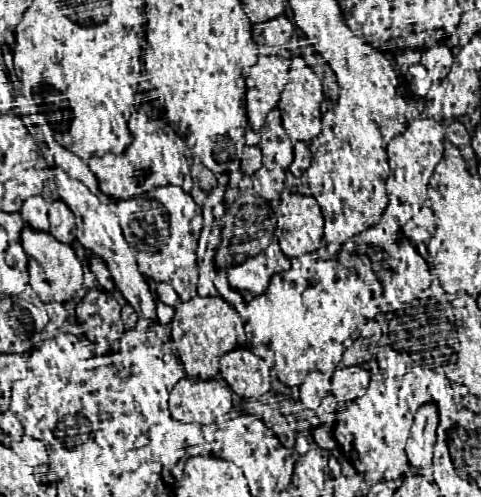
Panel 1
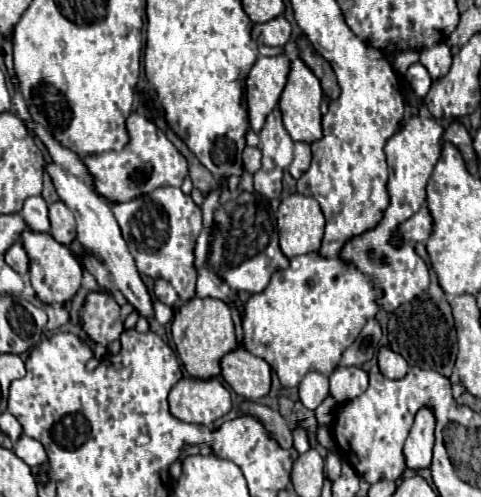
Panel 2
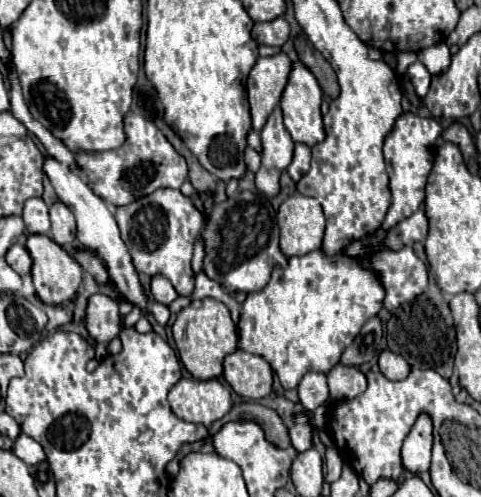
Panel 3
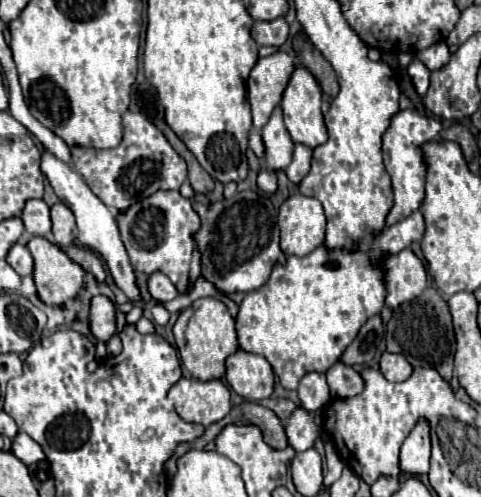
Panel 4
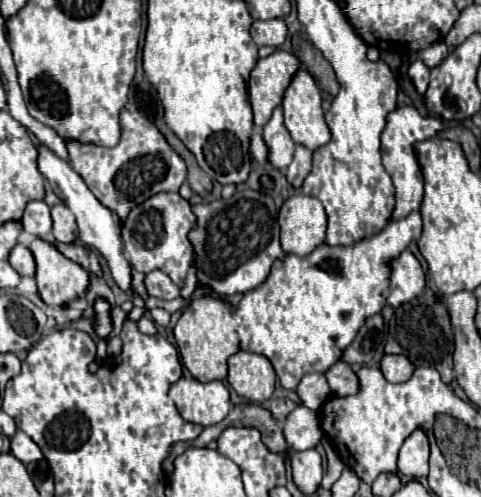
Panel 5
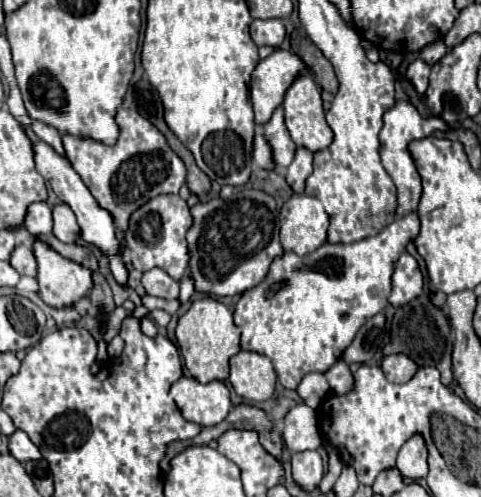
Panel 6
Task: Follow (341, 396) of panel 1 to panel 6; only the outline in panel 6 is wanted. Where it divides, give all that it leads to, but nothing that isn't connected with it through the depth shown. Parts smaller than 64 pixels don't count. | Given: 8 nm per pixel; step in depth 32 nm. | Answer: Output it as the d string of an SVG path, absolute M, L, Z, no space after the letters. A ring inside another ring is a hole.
M338 360L326 372L326 378L328 378L332 392L348 392L348 388L352 388L352 372L344 360Z

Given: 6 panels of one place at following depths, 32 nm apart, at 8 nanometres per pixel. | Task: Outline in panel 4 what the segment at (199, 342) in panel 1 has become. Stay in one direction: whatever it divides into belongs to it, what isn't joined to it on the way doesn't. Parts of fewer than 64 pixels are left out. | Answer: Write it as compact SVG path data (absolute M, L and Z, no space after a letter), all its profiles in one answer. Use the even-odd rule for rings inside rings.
M200 298L182 310L180 318L174 324L174 340L182 364L196 380L202 382L220 380L226 374L226 358L238 350L234 318L230 316L226 304L218 298Z

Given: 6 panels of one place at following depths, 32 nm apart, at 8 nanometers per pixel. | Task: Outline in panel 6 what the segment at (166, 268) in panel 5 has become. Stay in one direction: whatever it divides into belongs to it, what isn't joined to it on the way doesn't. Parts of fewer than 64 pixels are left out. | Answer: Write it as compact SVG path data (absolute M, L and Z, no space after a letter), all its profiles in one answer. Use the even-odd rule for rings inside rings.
M176 194L156 196L148 204L138 208L132 214L128 236L126 236L126 248L134 268L140 272L162 268L174 280L180 280L188 268L188 244L184 236L190 226L192 226L192 216L190 216L188 204Z

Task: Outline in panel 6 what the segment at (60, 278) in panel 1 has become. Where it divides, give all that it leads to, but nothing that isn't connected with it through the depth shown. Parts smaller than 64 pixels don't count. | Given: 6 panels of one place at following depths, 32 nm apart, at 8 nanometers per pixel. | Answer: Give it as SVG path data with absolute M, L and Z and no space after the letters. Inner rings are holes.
M44 242L32 244L38 260L38 284L42 300L52 308L66 308L84 298L92 288L92 270L76 264L58 252L52 252Z

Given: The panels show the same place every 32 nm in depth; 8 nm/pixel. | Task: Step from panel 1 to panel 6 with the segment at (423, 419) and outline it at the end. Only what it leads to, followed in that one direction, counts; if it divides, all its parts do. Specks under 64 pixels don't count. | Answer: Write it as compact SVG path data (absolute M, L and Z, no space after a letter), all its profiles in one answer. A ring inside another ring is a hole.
M416 434L400 448L396 466L404 478L418 480L418 478L424 478L428 474L426 458L428 458L428 450L424 446L424 440L420 434Z

